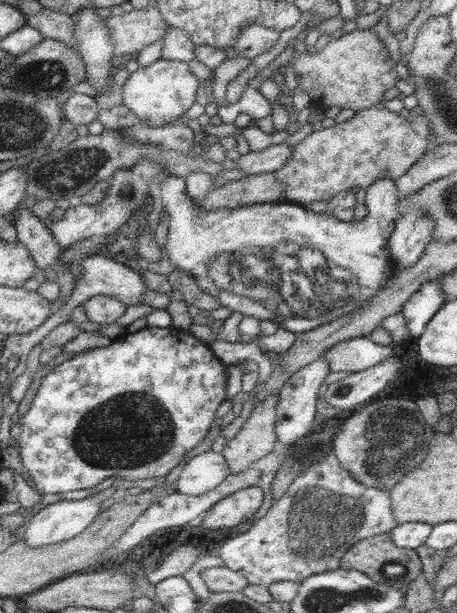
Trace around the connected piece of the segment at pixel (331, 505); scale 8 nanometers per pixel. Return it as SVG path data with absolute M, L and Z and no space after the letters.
M331 448L322 461L310 465L309 469L294 479L294 483L288 487L288 493L284 493L282 499L273 503L268 513L256 525L248 527L242 537L238 535L225 541L220 557L227 568L242 573L249 584L262 587L268 587L276 581L294 581L300 584L307 577L336 569L341 558L358 541L391 532L397 525L392 514L390 492L355 481L342 469Z

